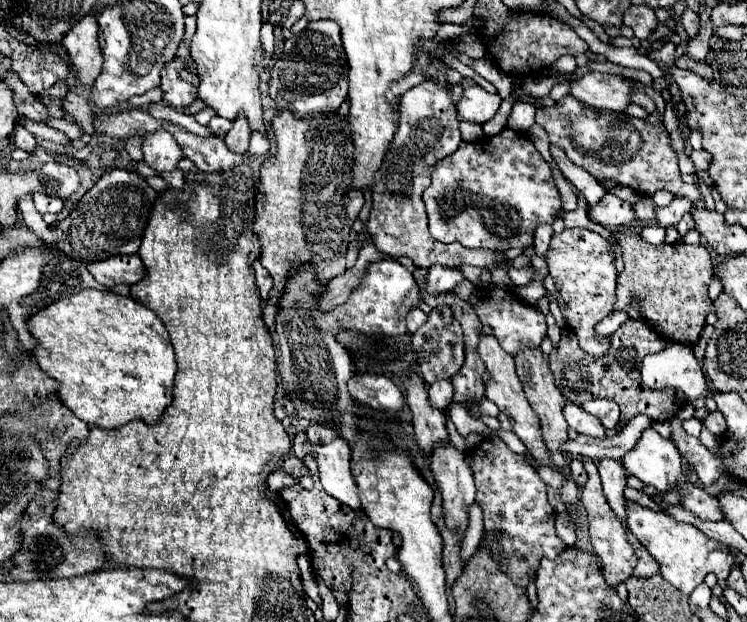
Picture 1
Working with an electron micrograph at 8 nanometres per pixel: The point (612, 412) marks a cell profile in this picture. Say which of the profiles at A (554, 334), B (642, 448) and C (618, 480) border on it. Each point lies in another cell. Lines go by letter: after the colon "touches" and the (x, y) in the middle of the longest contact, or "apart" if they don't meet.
A: apart
B: apart
C: apart

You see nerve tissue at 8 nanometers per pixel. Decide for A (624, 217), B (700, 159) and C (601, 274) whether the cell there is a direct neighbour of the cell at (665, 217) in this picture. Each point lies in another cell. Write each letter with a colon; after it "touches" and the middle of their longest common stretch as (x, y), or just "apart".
A: apart
B: apart
C: apart

